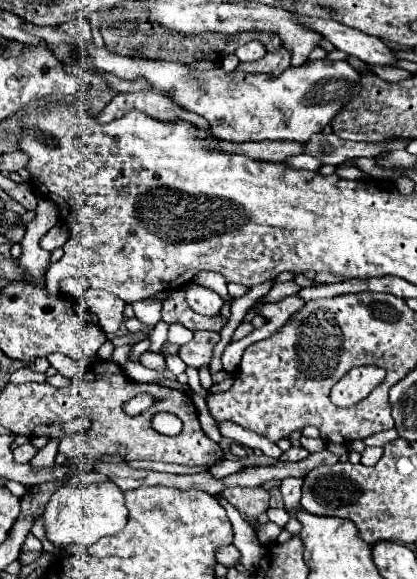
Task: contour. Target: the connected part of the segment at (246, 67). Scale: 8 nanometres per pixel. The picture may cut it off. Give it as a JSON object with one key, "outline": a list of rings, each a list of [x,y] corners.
{"outline":[[[278,49],[276,53],[266,53],[258,61],[240,63],[236,67],[236,71],[240,71],[240,73],[264,73],[264,75],[278,77],[288,67],[290,67],[290,55],[286,55],[286,51],[282,51],[282,49]]]}

